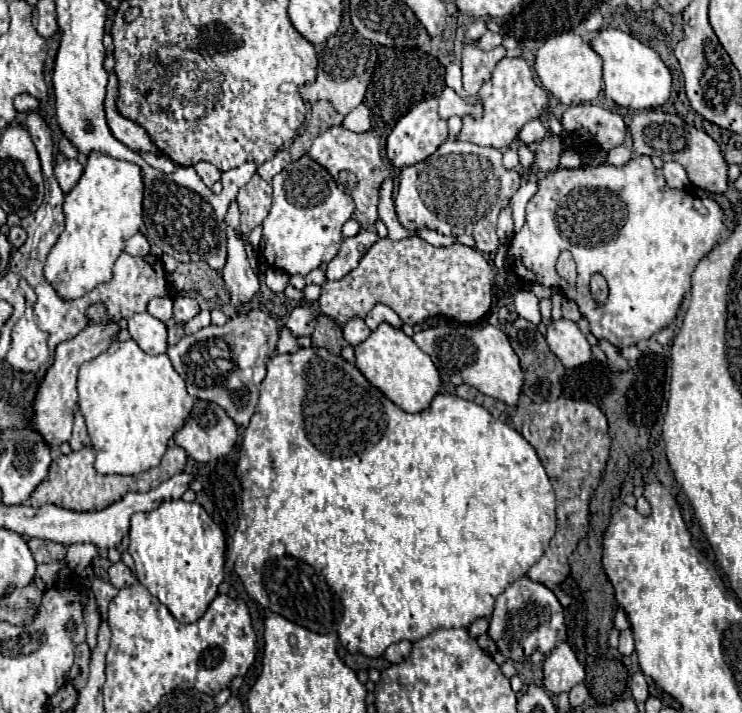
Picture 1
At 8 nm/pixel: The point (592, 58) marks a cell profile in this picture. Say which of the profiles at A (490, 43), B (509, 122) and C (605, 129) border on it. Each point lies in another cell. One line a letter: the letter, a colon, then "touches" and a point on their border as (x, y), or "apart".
A: apart
B: touches (545, 89)
C: touches (582, 103)

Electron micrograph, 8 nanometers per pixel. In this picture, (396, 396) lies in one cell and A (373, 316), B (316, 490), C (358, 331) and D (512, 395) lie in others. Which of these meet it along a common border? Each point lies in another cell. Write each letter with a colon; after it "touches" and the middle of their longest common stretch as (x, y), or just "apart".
A: touches (387, 323)
B: touches (389, 398)
C: touches (364, 339)
D: touches (427, 354)

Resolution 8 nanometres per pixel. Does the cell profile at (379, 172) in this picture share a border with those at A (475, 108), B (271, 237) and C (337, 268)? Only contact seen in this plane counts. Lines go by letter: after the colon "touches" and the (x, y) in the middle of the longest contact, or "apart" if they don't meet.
A: apart
B: touches (334, 180)
C: touches (367, 229)

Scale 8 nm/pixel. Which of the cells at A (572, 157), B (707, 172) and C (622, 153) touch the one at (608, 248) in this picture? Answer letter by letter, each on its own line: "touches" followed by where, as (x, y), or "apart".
A: touches (570, 168)
B: touches (642, 154)
C: touches (620, 165)

